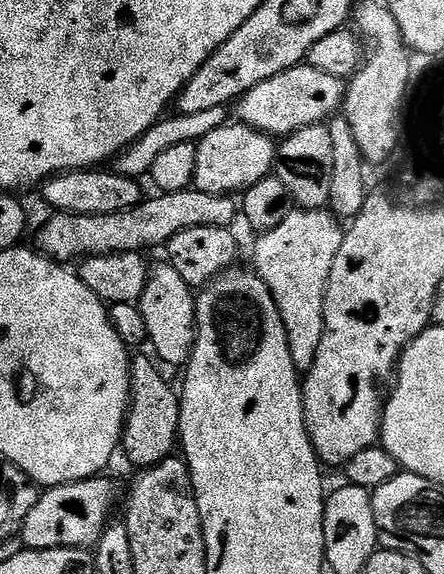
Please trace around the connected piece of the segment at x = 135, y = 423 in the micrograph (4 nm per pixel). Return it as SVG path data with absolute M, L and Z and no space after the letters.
M134 355L129 365L129 410L125 413L125 426L121 430L120 447L123 456L136 466L157 464L174 451L181 430L181 402L178 393L165 381L152 359Z

